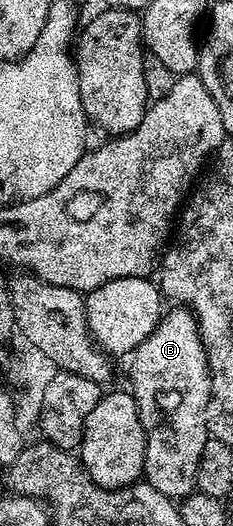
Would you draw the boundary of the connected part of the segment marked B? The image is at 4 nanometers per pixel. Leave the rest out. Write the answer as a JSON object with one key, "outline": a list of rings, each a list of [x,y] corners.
{"outline":[[[184,305],[173,308],[165,310],[154,333],[132,352],[130,393],[136,398],[141,419],[150,421],[144,458],[146,481],[167,499],[183,501],[196,491],[198,461],[210,437],[208,402],[212,396],[212,374],[208,372],[208,353],[200,340],[195,315]]]}

